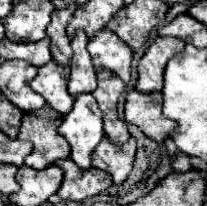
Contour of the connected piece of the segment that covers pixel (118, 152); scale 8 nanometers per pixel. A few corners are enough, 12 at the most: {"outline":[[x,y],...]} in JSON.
{"outline":[[103,138],[91,164],[123,184],[133,168],[135,140],[123,146]]}

